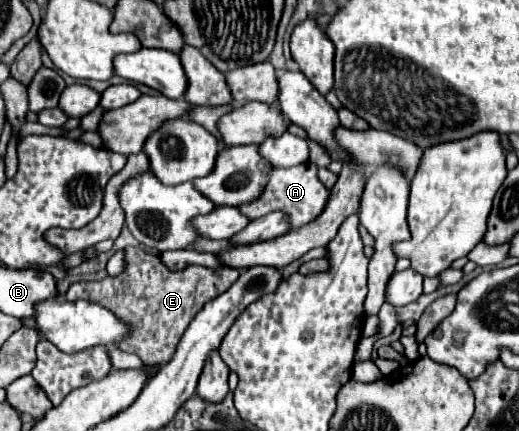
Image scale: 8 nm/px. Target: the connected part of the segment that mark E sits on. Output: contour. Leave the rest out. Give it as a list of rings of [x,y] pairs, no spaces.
[[[127,246],[125,268],[121,274],[93,282],[75,282],[67,290],[67,300],[83,298],[109,308],[111,312],[121,316],[121,320],[133,324],[133,336],[129,336],[125,344],[117,344],[117,348],[137,354],[147,366],[167,364],[173,358],[183,332],[201,312],[201,308],[225,290],[229,290],[237,278],[237,268],[211,270],[205,266],[191,264],[183,270],[169,270],[161,262],[159,254],[149,254],[141,248]]]

